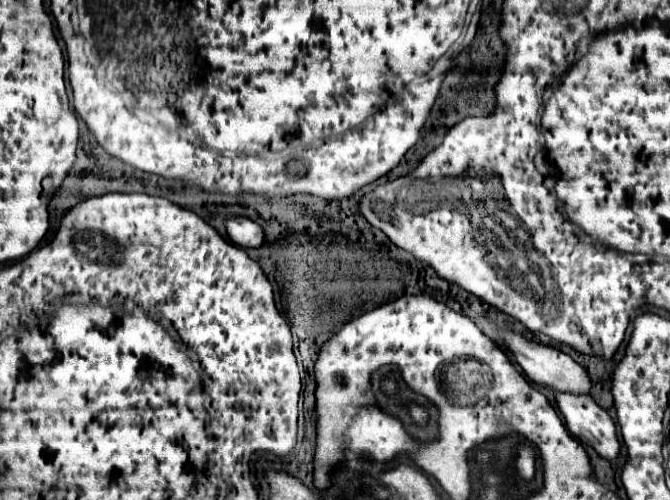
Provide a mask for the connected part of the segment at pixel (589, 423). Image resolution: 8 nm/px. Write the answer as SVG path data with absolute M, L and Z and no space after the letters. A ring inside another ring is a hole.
M558 389L550 391L556 397L556 405L566 419L568 431L584 445L594 447L602 457L614 459L620 451L620 443L610 415L590 395L570 391L566 393Z

